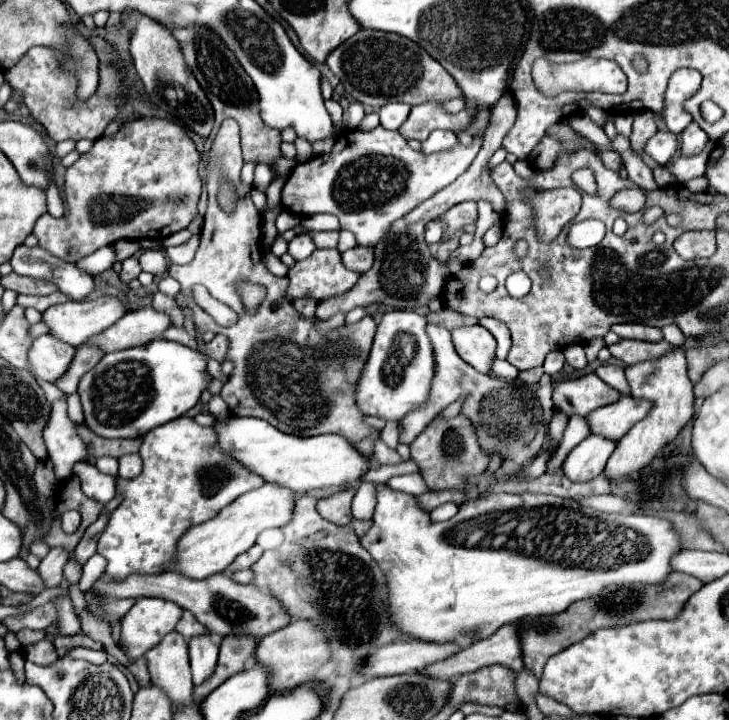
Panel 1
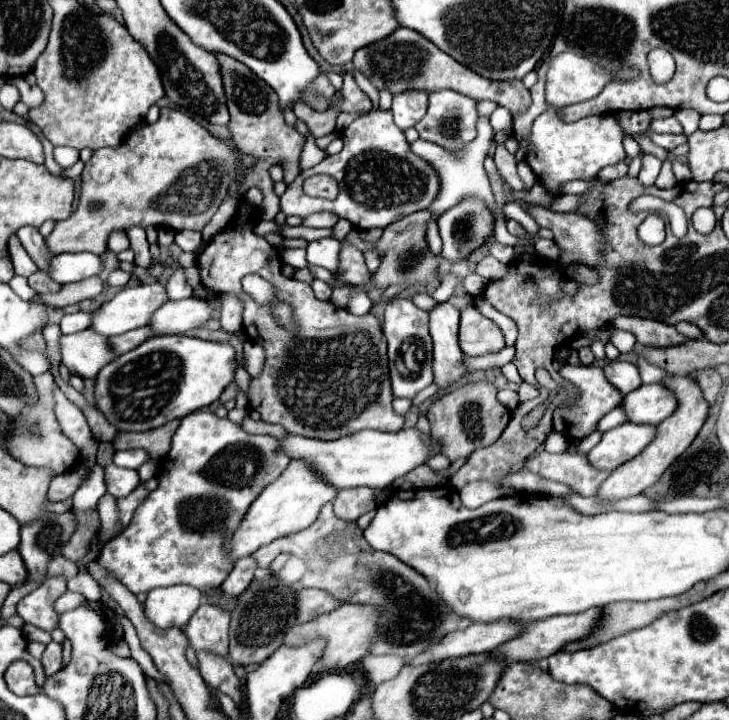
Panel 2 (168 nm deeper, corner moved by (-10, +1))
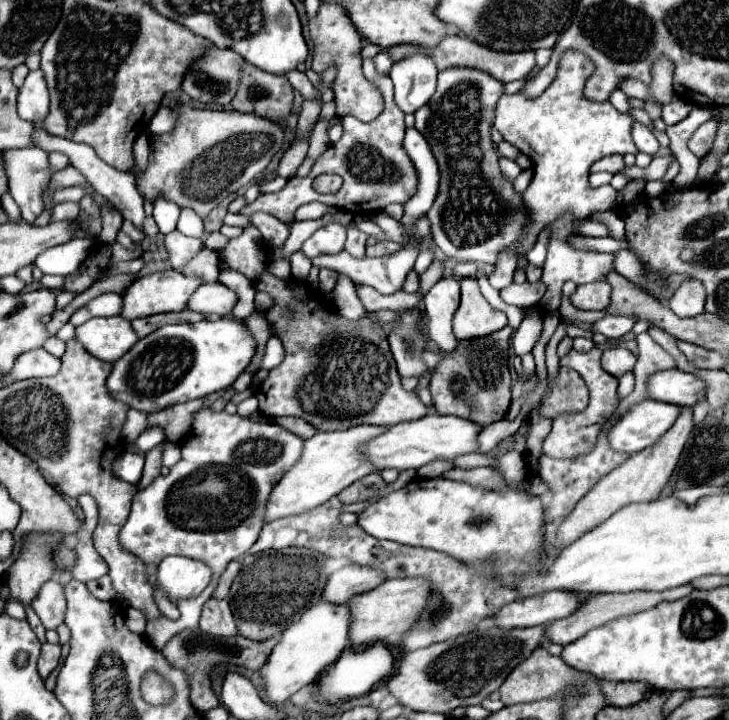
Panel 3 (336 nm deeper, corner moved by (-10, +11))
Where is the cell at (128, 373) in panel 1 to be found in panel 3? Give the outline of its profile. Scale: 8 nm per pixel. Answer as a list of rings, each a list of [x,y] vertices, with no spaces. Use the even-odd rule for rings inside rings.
[[[235,318],[163,326],[151,336],[141,338],[131,352],[113,364],[107,378],[107,390],[115,400],[129,408],[151,414],[167,406],[229,388],[247,368],[253,354],[255,340],[247,326]]]

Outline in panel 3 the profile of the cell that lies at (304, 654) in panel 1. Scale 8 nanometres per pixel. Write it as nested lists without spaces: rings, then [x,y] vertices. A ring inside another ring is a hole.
[[[403,578],[403,580],[385,580],[377,588],[357,594],[349,600],[351,626],[349,626],[349,642],[353,646],[371,646],[379,640],[385,640],[391,634],[403,634],[409,626],[419,618],[421,610],[427,604],[429,584],[421,578]]]

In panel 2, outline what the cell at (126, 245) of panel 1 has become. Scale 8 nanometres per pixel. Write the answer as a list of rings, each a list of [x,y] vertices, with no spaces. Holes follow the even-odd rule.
[[[115,230],[111,232],[109,240],[107,240],[107,246],[113,250],[113,252],[121,252],[121,250],[127,250],[129,248],[129,242],[127,242],[127,236],[123,230]]]

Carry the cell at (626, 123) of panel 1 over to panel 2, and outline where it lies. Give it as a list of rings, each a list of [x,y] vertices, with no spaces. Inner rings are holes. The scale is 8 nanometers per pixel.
[[[647,132],[647,134],[651,136],[651,140],[657,146],[661,146],[665,150],[671,150],[671,148],[687,142],[687,134],[657,134],[657,132]]]

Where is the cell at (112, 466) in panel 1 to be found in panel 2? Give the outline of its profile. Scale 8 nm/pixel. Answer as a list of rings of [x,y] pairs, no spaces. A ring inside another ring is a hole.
[[[137,448],[137,450],[117,450],[115,456],[113,456],[113,462],[115,462],[117,466],[135,468],[135,470],[137,470],[141,464],[145,464],[147,460],[151,460],[151,458],[149,458],[149,454],[147,454],[145,450],[141,450],[141,448]]]

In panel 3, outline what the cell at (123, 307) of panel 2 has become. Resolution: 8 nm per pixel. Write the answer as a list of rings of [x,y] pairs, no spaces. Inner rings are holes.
[[[165,270],[165,272],[155,272],[155,274],[147,274],[147,276],[139,276],[129,288],[127,292],[123,292],[123,306],[121,306],[121,316],[125,320],[135,320],[135,318],[143,318],[143,316],[153,316],[153,314],[161,314],[161,312],[181,312],[191,296],[191,292],[203,284],[201,278],[191,278],[185,274],[179,274],[175,270]]]

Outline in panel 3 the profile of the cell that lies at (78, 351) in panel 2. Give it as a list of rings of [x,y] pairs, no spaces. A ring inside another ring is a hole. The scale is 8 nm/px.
[[[121,316],[91,318],[77,326],[75,338],[91,356],[103,362],[119,360],[139,340],[131,328],[131,322]]]

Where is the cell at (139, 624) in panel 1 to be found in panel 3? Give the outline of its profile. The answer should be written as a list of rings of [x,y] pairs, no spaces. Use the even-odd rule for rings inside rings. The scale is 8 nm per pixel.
[[[167,556],[157,566],[157,586],[173,604],[185,598],[197,598],[209,580],[211,570],[199,560]]]

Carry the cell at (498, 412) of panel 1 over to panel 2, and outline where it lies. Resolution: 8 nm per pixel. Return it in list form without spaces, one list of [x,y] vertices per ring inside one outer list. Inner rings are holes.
[[[441,302],[429,312],[431,338],[433,338],[433,372],[439,388],[455,384],[459,378],[467,376],[461,368],[463,352],[457,344],[459,310],[451,302]]]

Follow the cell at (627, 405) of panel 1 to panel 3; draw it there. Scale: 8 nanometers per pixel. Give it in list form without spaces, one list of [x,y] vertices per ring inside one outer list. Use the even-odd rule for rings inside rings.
[[[677,368],[655,372],[647,380],[647,398],[655,398],[665,404],[693,406],[701,396],[705,396],[705,384],[693,374],[681,372]]]

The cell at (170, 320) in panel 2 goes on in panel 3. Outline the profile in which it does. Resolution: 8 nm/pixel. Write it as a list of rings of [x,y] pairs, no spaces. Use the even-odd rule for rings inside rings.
[[[217,282],[217,284],[201,284],[191,294],[191,300],[187,300],[187,310],[201,312],[201,314],[225,316],[225,314],[229,314],[233,310],[235,302],[237,302],[235,292],[231,292],[221,282]]]

